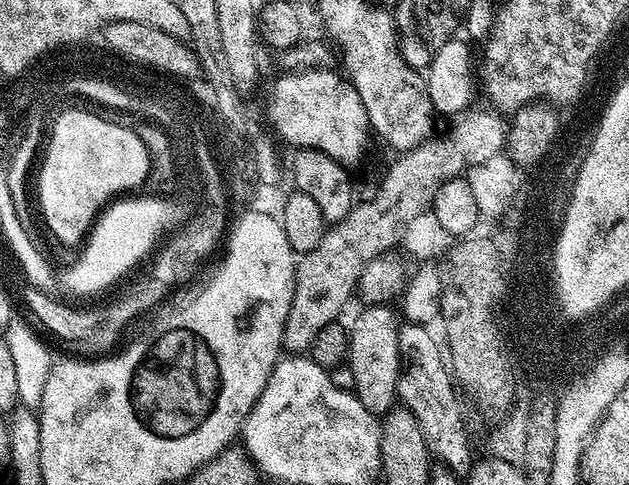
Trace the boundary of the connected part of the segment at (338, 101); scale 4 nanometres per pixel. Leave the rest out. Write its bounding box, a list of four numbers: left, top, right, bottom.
[265,68,371,167]

